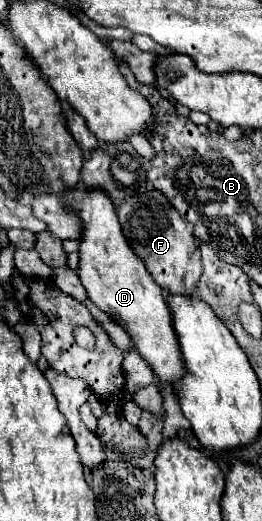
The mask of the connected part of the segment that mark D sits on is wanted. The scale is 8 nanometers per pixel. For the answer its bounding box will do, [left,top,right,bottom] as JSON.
[65,188,185,388]

